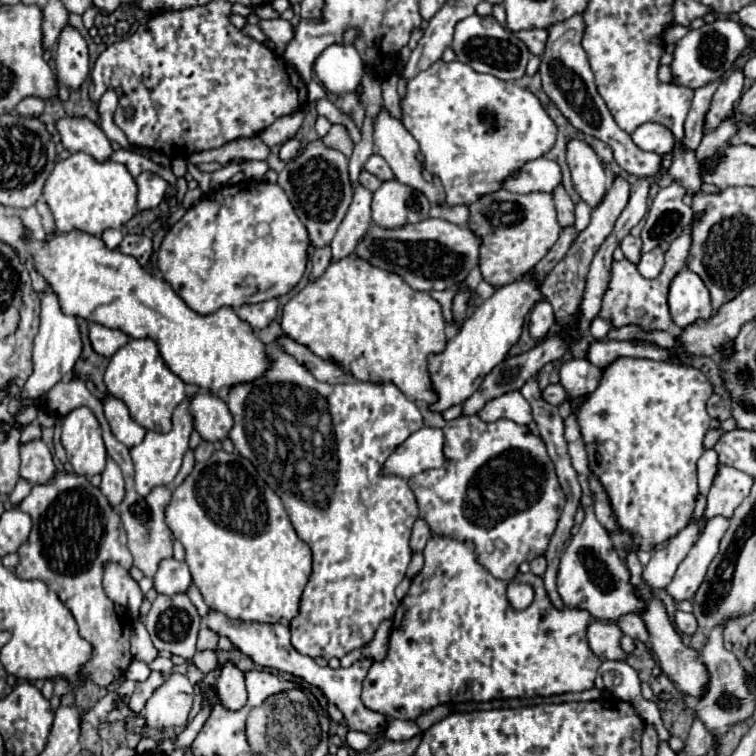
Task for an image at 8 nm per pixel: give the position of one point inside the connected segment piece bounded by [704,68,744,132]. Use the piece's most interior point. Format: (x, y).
(729, 92)

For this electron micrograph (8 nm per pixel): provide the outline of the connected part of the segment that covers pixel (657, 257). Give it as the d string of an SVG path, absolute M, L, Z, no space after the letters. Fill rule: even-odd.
M654 248L654 252L642 254L638 262L638 272L644 278L656 278L662 272L662 266L664 266L664 252L660 248Z

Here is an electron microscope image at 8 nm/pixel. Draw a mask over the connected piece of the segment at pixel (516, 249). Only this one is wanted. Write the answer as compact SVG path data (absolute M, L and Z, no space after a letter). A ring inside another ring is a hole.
M508 190L494 192L494 196L484 196L478 204L470 204L468 226L486 240L480 272L494 288L502 288L532 270L548 254L562 230L556 220L556 208L550 194L514 194Z

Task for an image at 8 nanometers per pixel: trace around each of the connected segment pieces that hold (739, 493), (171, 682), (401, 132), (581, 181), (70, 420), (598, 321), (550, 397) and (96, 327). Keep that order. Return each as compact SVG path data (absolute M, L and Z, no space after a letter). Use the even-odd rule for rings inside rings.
M720 464L712 488L708 492L708 506L704 512L704 524L700 526L700 532L704 530L710 518L716 516L730 518L734 508L746 498L746 492L750 492L753 482L754 479L747 474L732 466Z
M170 674L166 684L162 684L146 702L144 718L148 728L184 728L188 724L188 714L192 710L194 690L184 674Z
M384 106L380 108L378 116L374 118L374 146L376 146L376 152L392 168L392 172L394 172L394 176L396 176L398 182L410 184L412 188L418 188L420 192L424 192L430 202L442 204L442 200L438 200L438 196L442 196L442 192L438 192L438 180L426 182L424 176L422 176L422 154L420 154L418 142L414 140L414 136L410 136L410 132L406 132L404 124L398 118L394 118Z
M574 138L566 146L566 162L570 166L572 180L574 180L574 186L580 194L580 198L588 206L594 208L608 190L604 164L600 162L598 154L594 152L594 148L590 144Z
M82 406L64 416L62 444L76 474L94 476L106 468L102 428L90 408Z
M594 318L594 322L592 322L592 326L590 326L590 332L592 332L592 336L596 338L596 340L600 340L600 338L604 338L608 332L612 330L612 324L608 322L608 320L604 320L604 318Z
M550 384L546 390L542 390L542 398L552 406L560 406L566 400L566 392L560 384Z
M90 324L90 342L92 342L92 348L98 354L106 356L106 358L110 358L128 340L130 338L122 330L110 330L110 328L100 326L100 324Z

